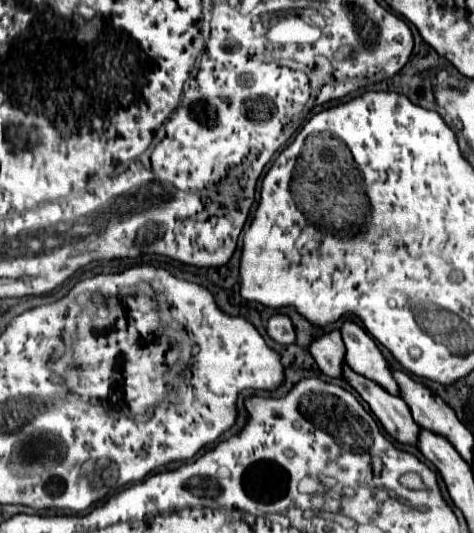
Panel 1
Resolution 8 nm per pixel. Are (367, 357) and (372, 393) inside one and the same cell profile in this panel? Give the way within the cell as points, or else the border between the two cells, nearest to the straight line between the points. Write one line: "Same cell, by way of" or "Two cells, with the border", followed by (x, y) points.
Two cells, with the border (345, 363), (348, 363), (348, 366), (354, 372), (370, 380), (375, 380), (385, 391), (390, 392), (394, 396), (399, 396)

